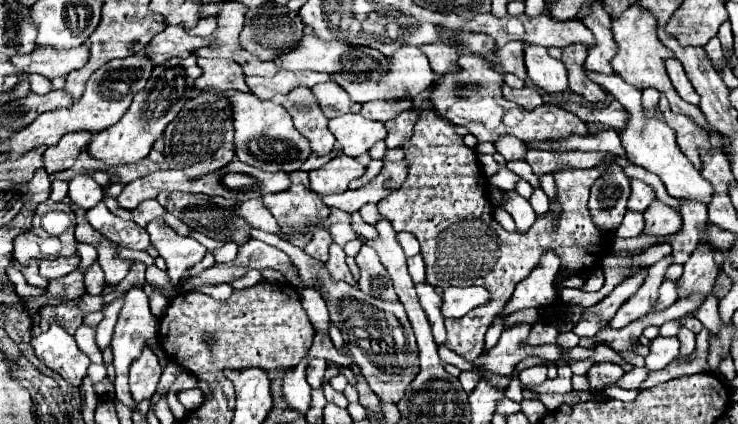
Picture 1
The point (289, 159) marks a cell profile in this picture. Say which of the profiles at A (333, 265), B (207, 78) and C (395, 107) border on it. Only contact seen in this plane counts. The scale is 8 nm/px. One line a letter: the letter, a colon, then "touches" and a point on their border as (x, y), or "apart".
A: apart
B: touches (239, 91)
C: apart

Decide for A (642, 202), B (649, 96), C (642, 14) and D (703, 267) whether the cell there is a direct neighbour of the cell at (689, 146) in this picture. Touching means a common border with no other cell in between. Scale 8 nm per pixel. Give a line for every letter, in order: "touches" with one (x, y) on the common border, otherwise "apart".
A: apart
B: touches (658, 102)
C: touches (688, 116)
D: apart

